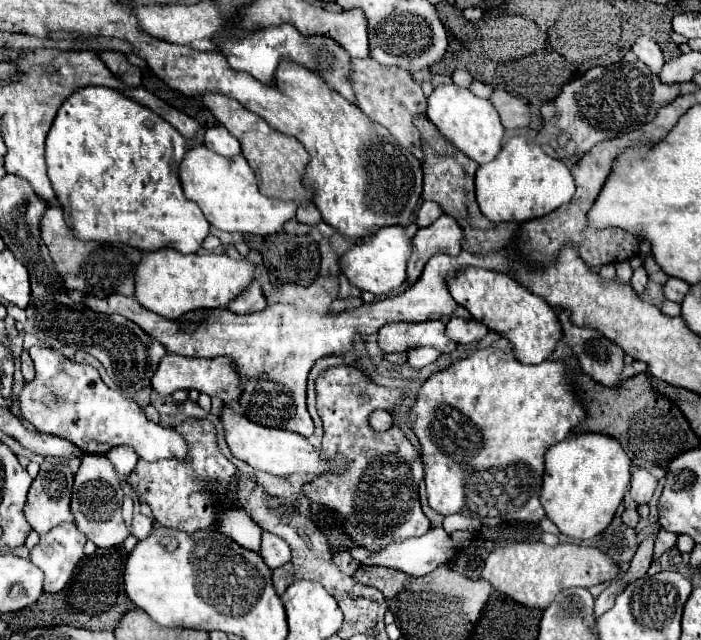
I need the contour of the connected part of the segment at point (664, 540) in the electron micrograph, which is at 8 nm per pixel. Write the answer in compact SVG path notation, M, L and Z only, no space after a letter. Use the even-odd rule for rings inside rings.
M660 529L656 536L653 559L660 558L664 552L676 545L678 535Z

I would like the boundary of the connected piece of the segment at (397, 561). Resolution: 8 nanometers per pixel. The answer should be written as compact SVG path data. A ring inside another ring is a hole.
M431 528L427 534L419 536L419 538L409 538L405 542L393 542L389 544L385 550L381 552L369 552L363 548L347 548L347 552L359 562L359 564L375 564L375 566L387 566L387 568L395 568L401 570L405 574L411 576L425 576L431 570L435 570L441 564L447 564L453 554L455 554L455 544L451 540L451 536L443 530L443 528Z

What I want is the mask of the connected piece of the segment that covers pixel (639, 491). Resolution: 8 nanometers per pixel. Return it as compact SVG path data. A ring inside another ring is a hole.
M637 468L631 478L631 498L635 504L647 504L655 492L655 486L657 480L645 468Z

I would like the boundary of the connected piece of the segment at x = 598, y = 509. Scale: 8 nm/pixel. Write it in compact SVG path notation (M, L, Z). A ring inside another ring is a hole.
M605 434L569 436L545 452L545 474L541 484L541 504L545 516L561 534L589 540L601 534L615 516L631 478L631 460L621 444Z

